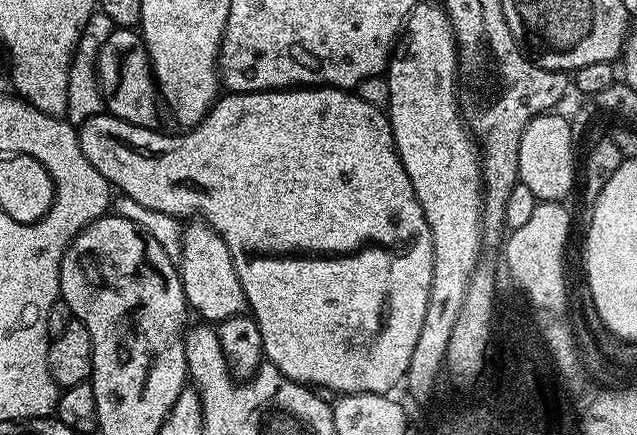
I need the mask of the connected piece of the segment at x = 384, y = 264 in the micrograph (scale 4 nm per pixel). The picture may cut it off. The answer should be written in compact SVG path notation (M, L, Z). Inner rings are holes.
M297 87L295 89L267 89L257 93L230 93L225 92L217 100L212 109L198 124L185 128L180 133L159 133L159 128L149 127L146 125L135 125L126 123L122 119L113 117L111 113L103 111L86 119L78 125L78 136L82 155L90 159L91 165L98 170L98 175L102 175L108 180L108 184L113 190L119 191L123 196L134 199L144 207L150 207L153 211L162 211L166 215L174 216L177 219L188 219L193 215L199 215L203 220L208 222L208 226L219 233L220 238L226 243L230 255L234 259L234 267L238 271L238 279L242 283L242 291L248 300L248 309L250 316L258 323L258 331L262 331L262 347L264 356L282 375L286 375L291 381L298 381L301 385L315 387L317 390L333 389L333 394L347 395L349 393L382 393L387 394L388 389L392 389L396 384L405 380L408 368L410 367L410 355L414 355L414 343L418 343L418 335L422 331L422 319L426 319L426 303L430 299L430 287L432 286L432 268L434 267L434 255L432 254L432 236L430 227L426 223L426 215L416 198L414 187L406 175L406 171L400 162L400 156L396 154L396 144L392 138L392 128L388 122L388 114L379 105L371 105L362 100L355 92L346 89L333 89L331 87Z

